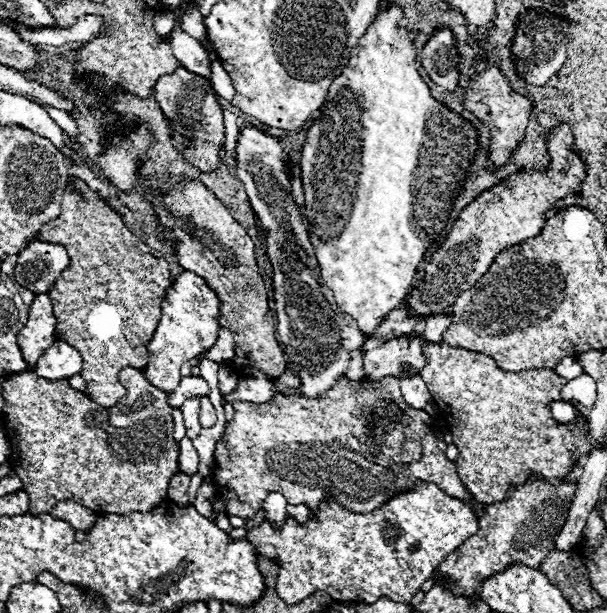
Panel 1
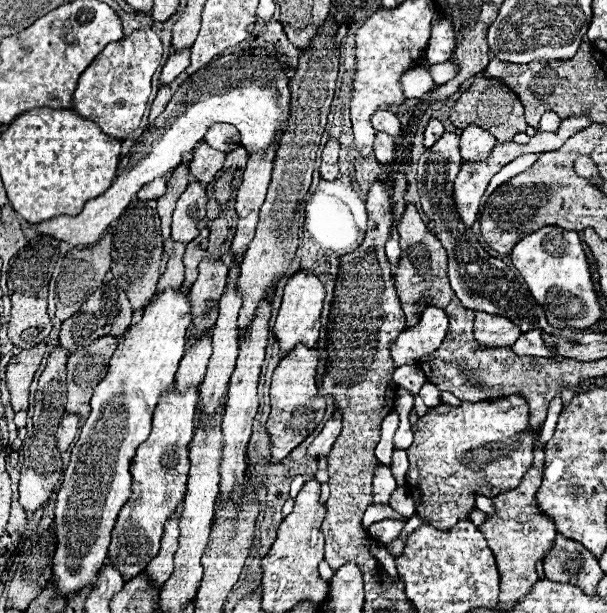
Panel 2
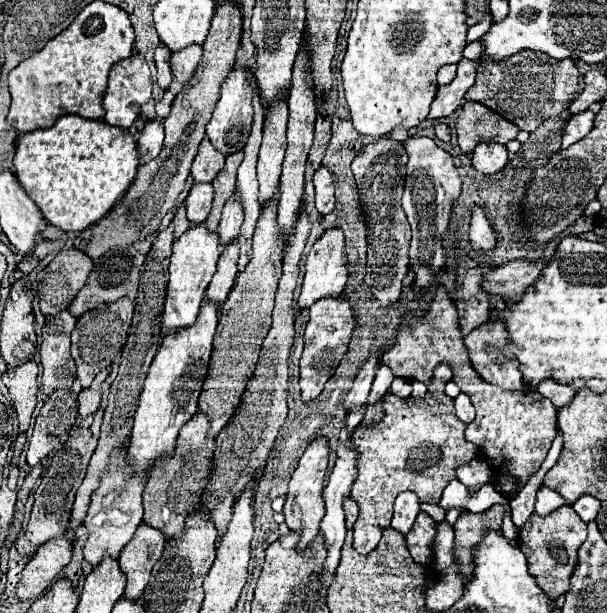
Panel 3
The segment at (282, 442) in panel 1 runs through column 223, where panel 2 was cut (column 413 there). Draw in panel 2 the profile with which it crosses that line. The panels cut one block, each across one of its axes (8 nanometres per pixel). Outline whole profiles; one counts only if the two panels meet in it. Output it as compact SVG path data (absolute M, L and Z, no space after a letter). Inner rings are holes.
M510 394L510 396L498 398L498 400L462 402L460 406L450 406L450 404L434 406L428 414L424 414L418 420L418 434L414 436L414 442L408 448L410 468L408 468L408 474L406 474L406 488L408 488L410 496L416 502L416 514L422 516L422 518L426 518L438 530L450 530L450 528L454 528L454 524L458 524L460 520L468 520L468 514L474 510L474 498L478 498L478 496L498 496L502 492L508 492L508 490L516 488L516 484L520 484L524 472L532 466L532 450L534 450L534 434L532 434L532 430L528 426L528 402L520 394Z

